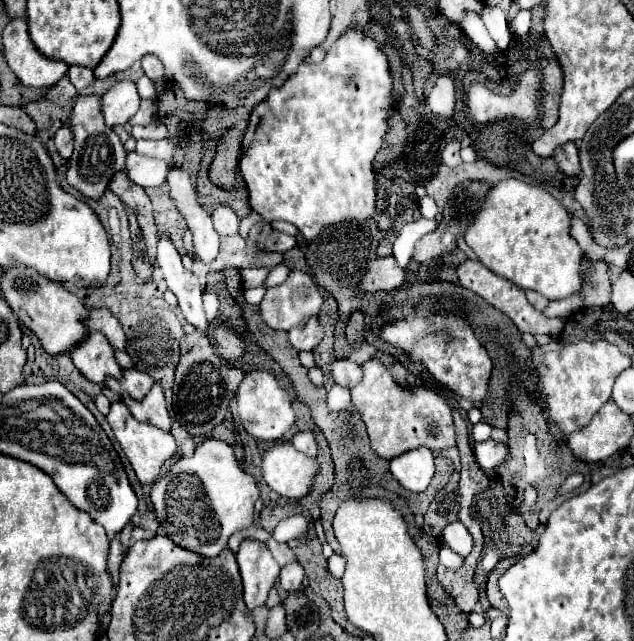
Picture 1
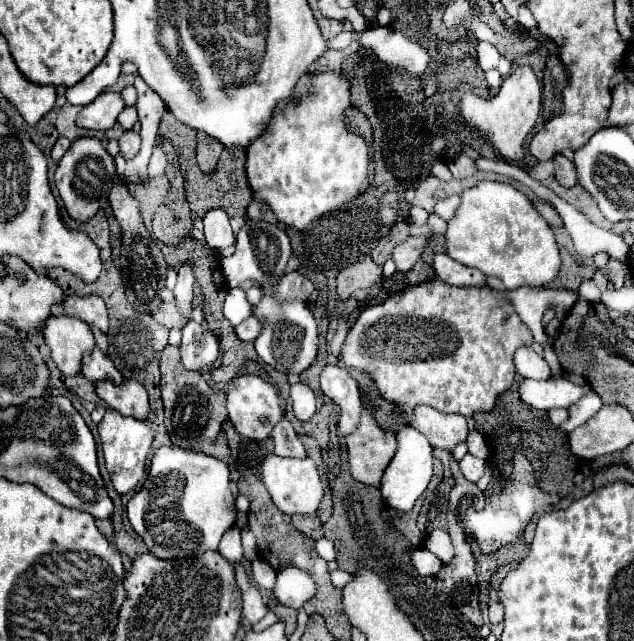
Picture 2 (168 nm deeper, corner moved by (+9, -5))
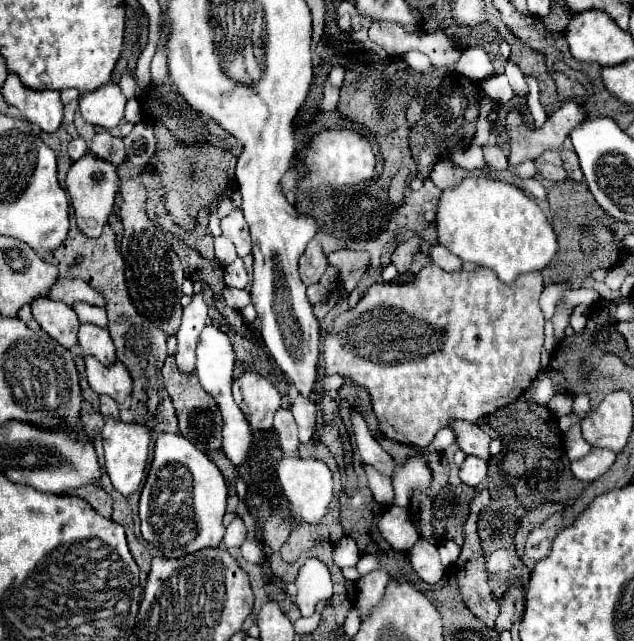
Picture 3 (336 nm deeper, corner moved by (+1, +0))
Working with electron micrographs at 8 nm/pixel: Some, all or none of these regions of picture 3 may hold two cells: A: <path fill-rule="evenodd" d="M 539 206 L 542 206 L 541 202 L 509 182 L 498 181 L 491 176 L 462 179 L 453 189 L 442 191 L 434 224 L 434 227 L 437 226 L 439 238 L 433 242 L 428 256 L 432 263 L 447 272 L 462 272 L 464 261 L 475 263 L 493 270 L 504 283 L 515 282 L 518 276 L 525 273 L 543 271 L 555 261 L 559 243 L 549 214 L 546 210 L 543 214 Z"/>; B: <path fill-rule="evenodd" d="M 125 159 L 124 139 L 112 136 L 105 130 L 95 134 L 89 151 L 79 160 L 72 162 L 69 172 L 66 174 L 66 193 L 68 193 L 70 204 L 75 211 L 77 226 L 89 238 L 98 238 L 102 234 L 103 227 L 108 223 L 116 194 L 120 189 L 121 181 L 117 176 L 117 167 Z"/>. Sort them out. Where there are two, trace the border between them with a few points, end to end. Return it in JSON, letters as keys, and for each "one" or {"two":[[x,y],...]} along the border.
{"A":{"two":[[435,241],[444,245],[463,261]]},"B":{"two":[[89,150],[99,157],[108,159],[116,167]]}}

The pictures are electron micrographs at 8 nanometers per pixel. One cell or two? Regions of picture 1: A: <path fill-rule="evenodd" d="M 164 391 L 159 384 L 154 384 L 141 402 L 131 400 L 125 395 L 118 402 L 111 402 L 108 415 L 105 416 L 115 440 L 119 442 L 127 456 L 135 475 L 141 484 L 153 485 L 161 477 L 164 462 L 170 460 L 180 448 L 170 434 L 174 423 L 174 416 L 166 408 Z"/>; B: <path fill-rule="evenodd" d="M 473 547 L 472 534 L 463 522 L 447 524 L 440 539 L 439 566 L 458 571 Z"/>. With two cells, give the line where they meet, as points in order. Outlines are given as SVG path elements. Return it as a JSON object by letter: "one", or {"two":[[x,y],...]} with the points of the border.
{"A":{"two":[[121,399],[139,421],[151,423],[169,433]]},"B":{"two":[[440,543],[449,545],[465,556]]}}

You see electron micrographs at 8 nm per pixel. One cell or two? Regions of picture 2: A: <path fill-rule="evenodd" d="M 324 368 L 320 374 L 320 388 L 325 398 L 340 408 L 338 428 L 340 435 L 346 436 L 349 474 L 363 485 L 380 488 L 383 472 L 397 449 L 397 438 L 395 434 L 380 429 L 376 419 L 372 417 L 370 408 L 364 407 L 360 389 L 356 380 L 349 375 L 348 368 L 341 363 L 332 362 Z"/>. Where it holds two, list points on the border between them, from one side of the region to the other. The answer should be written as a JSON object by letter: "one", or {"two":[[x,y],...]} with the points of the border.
{"A":{"two":[[363,405],[357,426],[346,436]]}}

